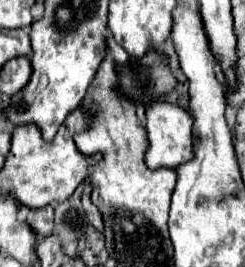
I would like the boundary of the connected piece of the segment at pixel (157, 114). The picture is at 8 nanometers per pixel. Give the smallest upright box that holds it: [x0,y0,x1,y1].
[146,102,194,170]

